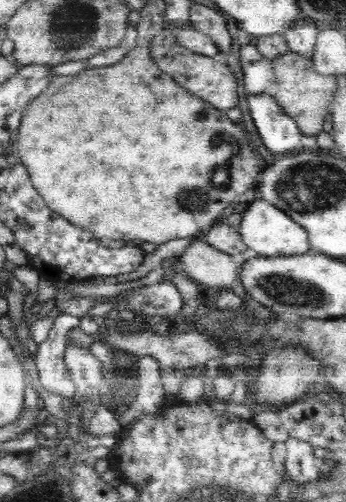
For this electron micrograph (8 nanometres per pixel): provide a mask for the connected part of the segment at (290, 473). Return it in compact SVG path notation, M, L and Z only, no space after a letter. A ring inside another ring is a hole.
M292 437L284 443L287 456L284 478L296 484L309 484L318 480L323 468L314 457L314 447Z

